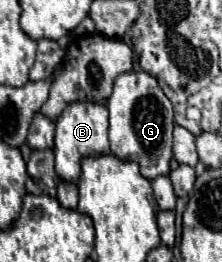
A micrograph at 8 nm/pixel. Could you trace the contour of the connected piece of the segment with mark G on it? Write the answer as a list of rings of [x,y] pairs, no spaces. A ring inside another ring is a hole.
[[[126,72],[114,82],[114,92],[108,100],[110,110],[110,148],[116,158],[136,162],[144,178],[154,180],[170,172],[172,160],[172,130],[174,108],[164,96],[154,76],[146,72]]]

